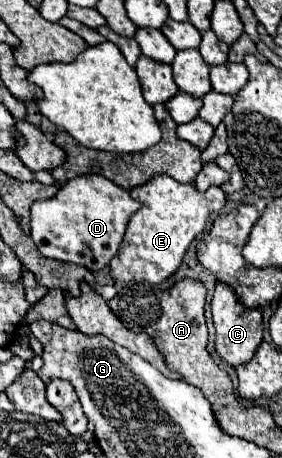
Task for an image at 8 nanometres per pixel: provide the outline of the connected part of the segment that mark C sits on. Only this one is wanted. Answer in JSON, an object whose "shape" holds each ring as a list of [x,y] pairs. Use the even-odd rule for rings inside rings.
{"shape":[[[217,284],[213,302],[211,302],[211,312],[213,312],[213,324],[215,324],[215,352],[223,362],[229,366],[237,368],[241,364],[247,364],[259,344],[263,342],[263,322],[261,322],[261,310],[247,310],[237,302],[235,292],[227,284]]]}

